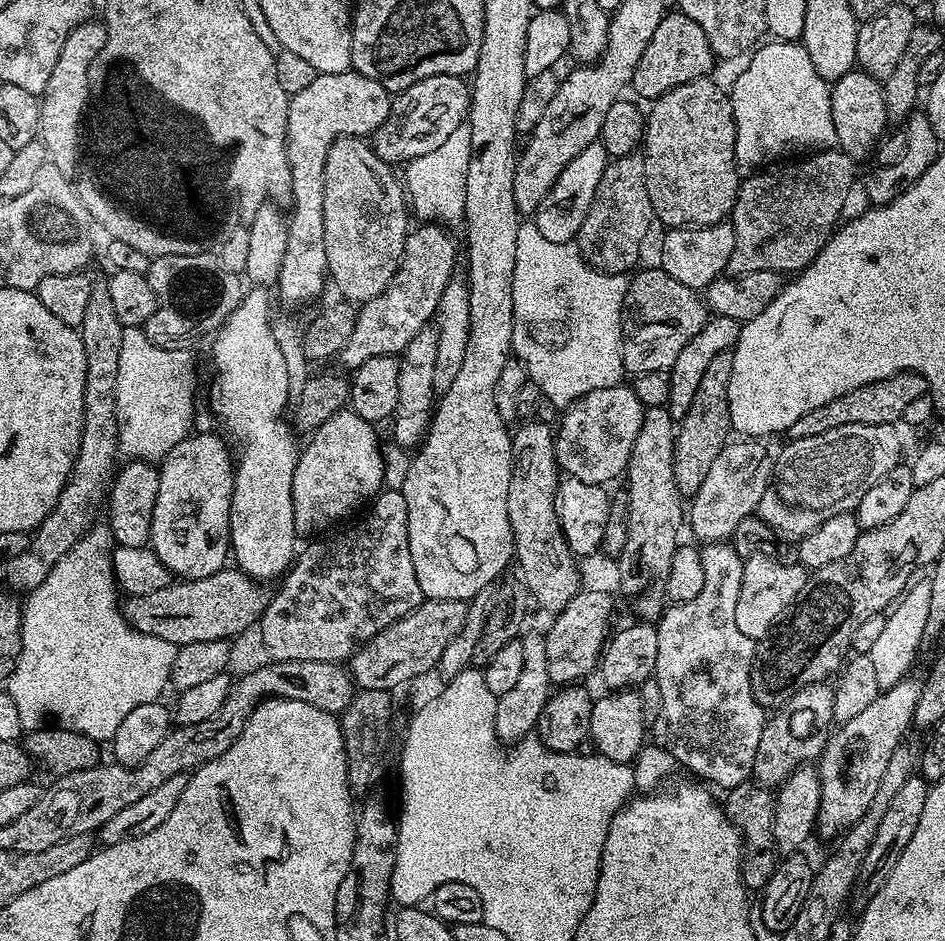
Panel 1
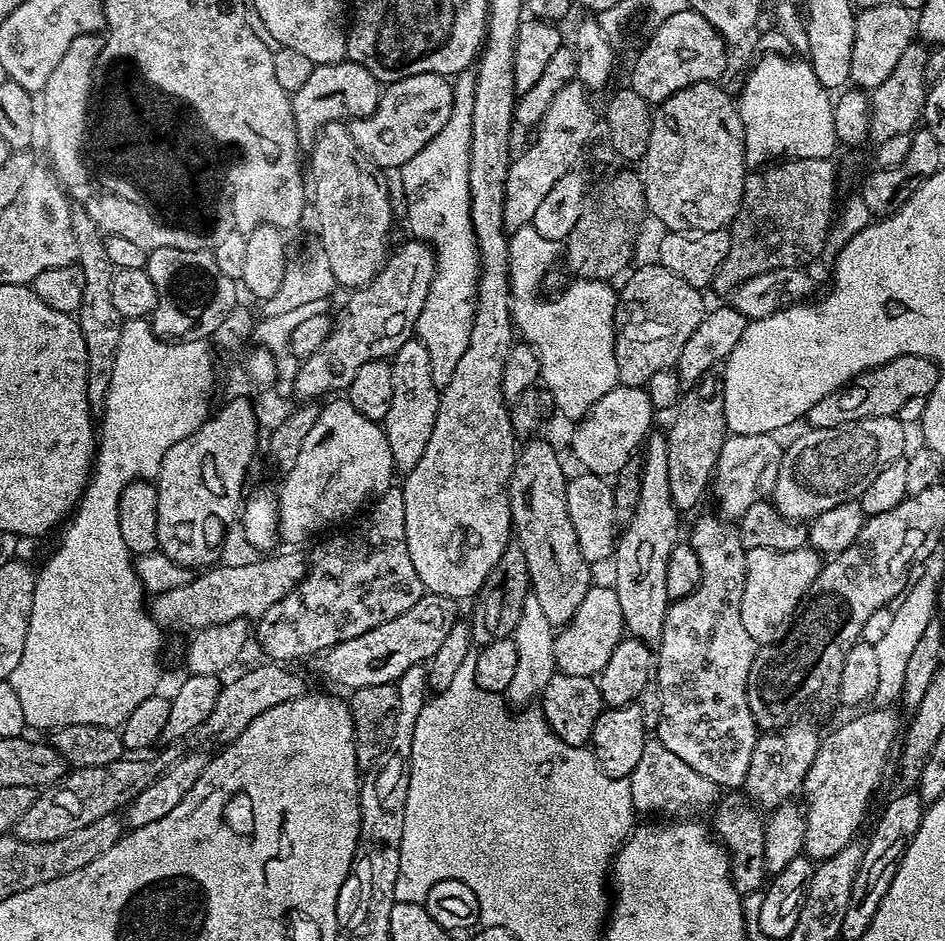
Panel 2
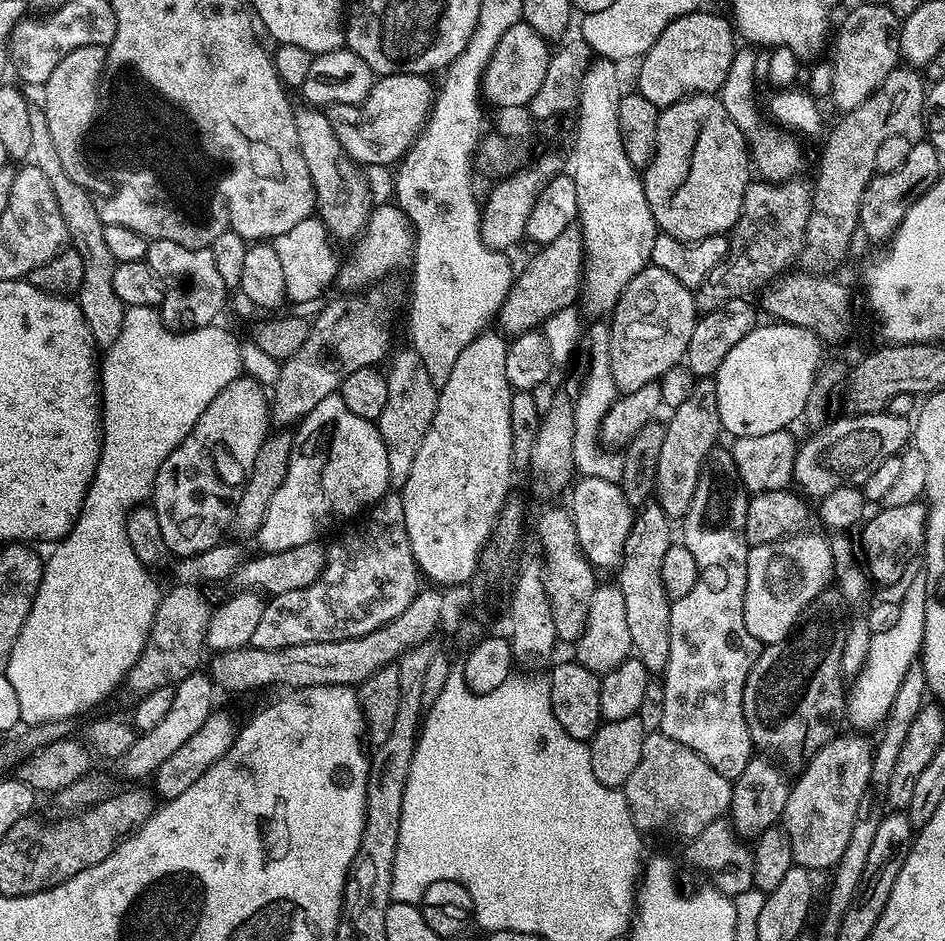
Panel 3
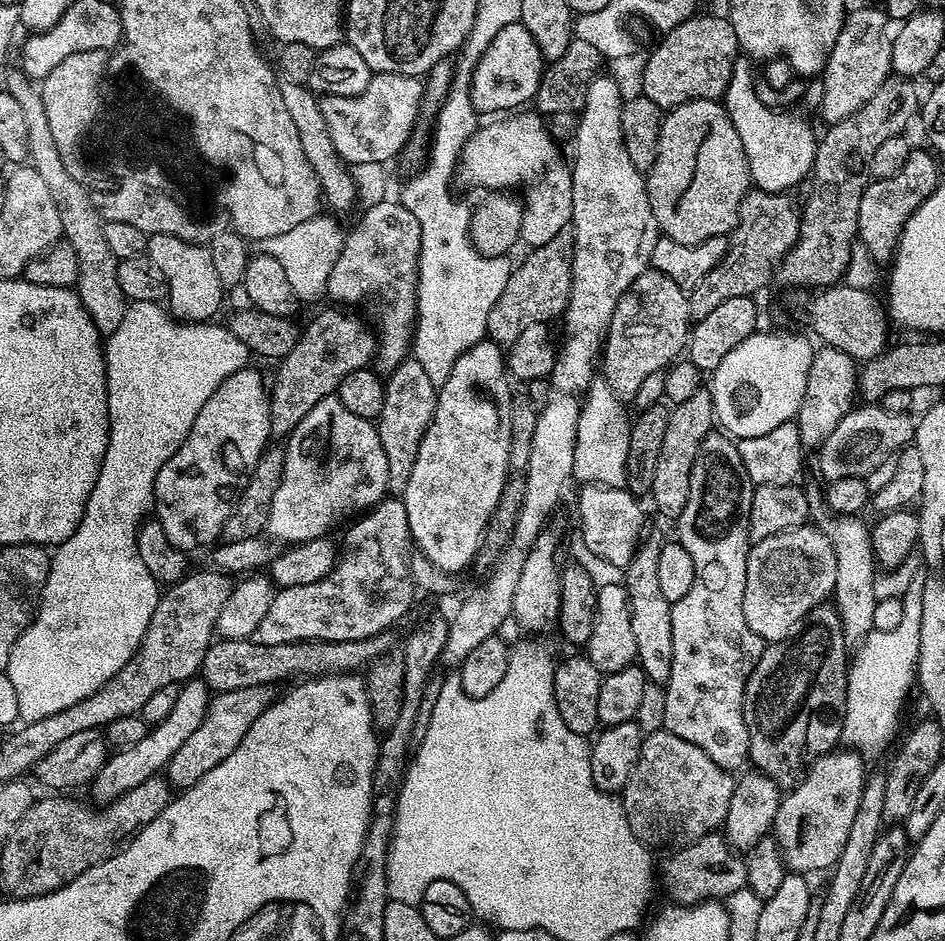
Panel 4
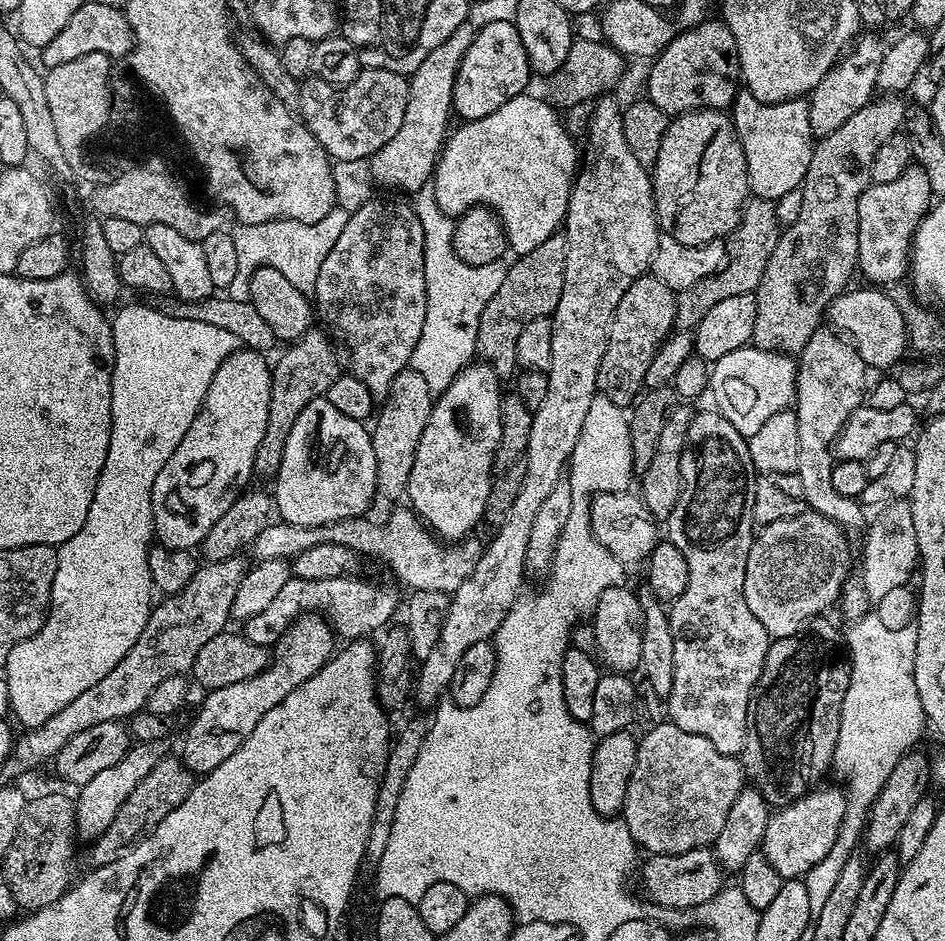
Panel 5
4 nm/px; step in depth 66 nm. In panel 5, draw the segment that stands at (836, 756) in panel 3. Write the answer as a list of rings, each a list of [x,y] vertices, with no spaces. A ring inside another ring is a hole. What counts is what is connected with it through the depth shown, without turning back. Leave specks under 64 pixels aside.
[[[813,787],[812,791],[798,798],[793,804],[788,804],[769,815],[762,855],[774,870],[778,870],[784,881],[807,876],[811,868],[818,866],[818,862],[822,862],[822,858],[830,854],[838,838],[848,802],[839,787],[824,787]]]

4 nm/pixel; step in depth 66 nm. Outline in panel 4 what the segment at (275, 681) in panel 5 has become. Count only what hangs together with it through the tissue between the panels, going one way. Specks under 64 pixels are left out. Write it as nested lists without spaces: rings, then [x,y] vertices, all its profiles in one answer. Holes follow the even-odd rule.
[[[259,684],[213,695],[206,718],[202,718],[202,726],[198,726],[198,730],[194,730],[194,734],[190,734],[190,738],[186,738],[184,745],[178,749],[178,754],[170,758],[166,769],[169,785],[176,790],[194,786],[203,776],[210,774],[210,770],[214,770],[214,766],[218,766],[222,758],[234,754],[238,742],[246,738],[246,730],[250,730],[250,726],[254,726],[258,717],[272,705],[272,692],[273,689],[269,685]]]

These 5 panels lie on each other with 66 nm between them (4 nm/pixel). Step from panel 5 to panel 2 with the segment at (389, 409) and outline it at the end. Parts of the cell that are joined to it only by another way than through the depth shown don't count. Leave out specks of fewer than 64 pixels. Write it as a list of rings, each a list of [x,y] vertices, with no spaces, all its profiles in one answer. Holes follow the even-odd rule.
[[[419,338],[402,342],[402,350],[390,357],[394,394],[390,394],[390,410],[382,422],[386,442],[390,442],[392,466],[397,473],[407,474],[418,466],[430,434],[434,434],[434,422],[438,418],[441,389],[434,386],[430,378],[430,353]]]

